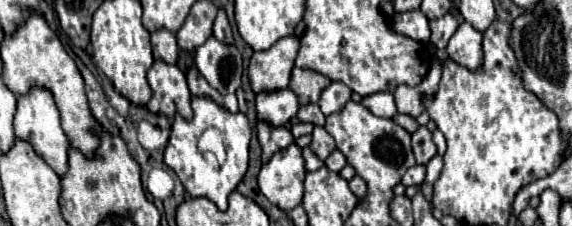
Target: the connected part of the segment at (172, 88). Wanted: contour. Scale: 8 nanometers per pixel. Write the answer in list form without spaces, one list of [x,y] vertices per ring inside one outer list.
[[[154,61],[148,71],[148,83],[154,91],[154,97],[160,101],[162,115],[182,115],[186,121],[192,119],[192,95],[186,83],[186,75],[176,65]]]

